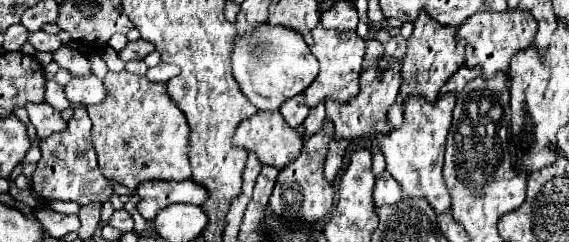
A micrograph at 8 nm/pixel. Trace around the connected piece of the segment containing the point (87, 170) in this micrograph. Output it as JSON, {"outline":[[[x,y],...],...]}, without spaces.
{"outline":[[[84,106],[74,108],[74,116],[68,122],[68,128],[64,132],[52,134],[50,138],[44,138],[40,142],[42,158],[32,174],[32,190],[46,202],[50,200],[62,200],[62,202],[78,202],[80,206],[86,206],[90,202],[108,202],[112,188],[110,180],[100,172],[96,162],[96,152],[90,136],[92,122],[88,118],[88,112]]]}

